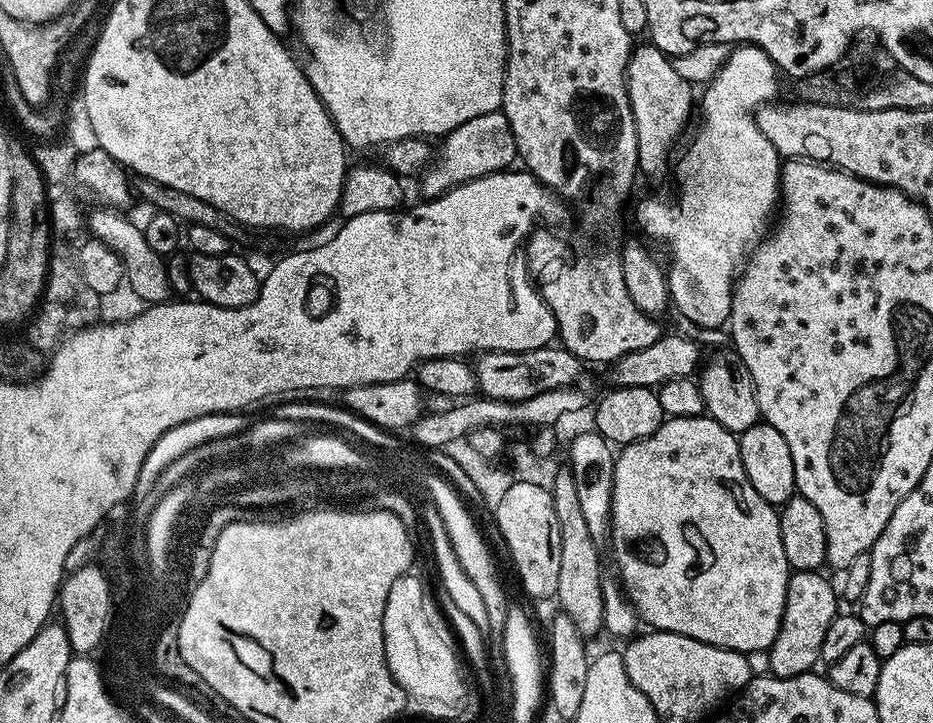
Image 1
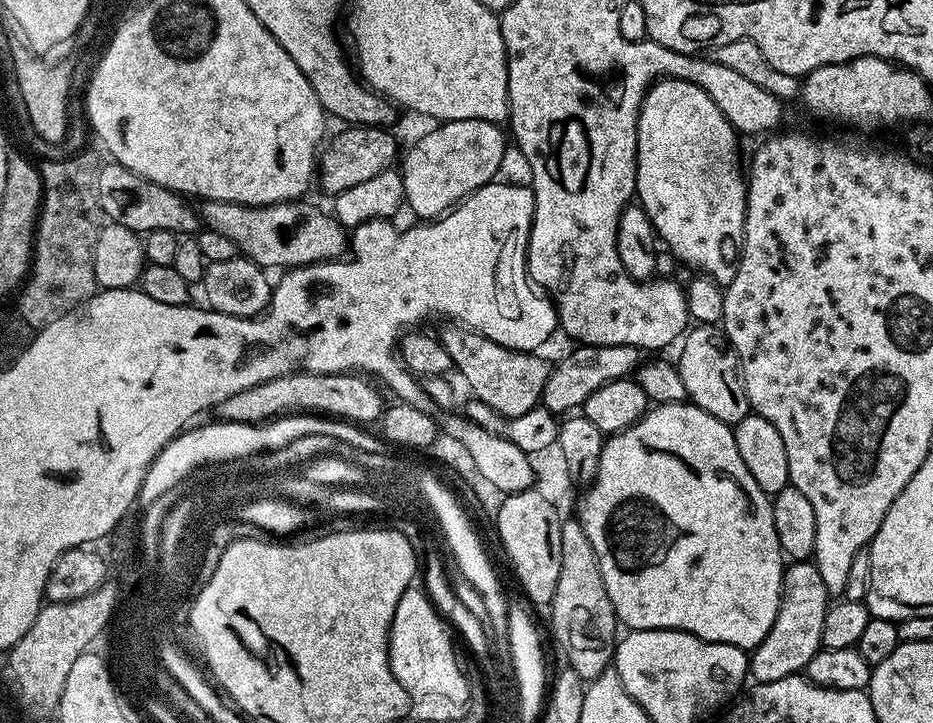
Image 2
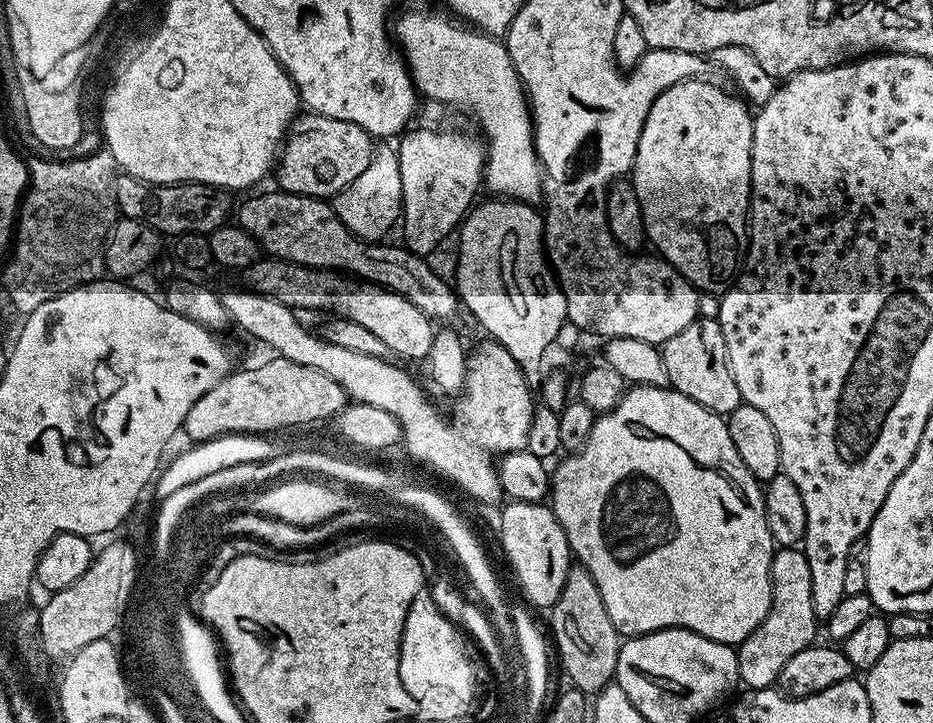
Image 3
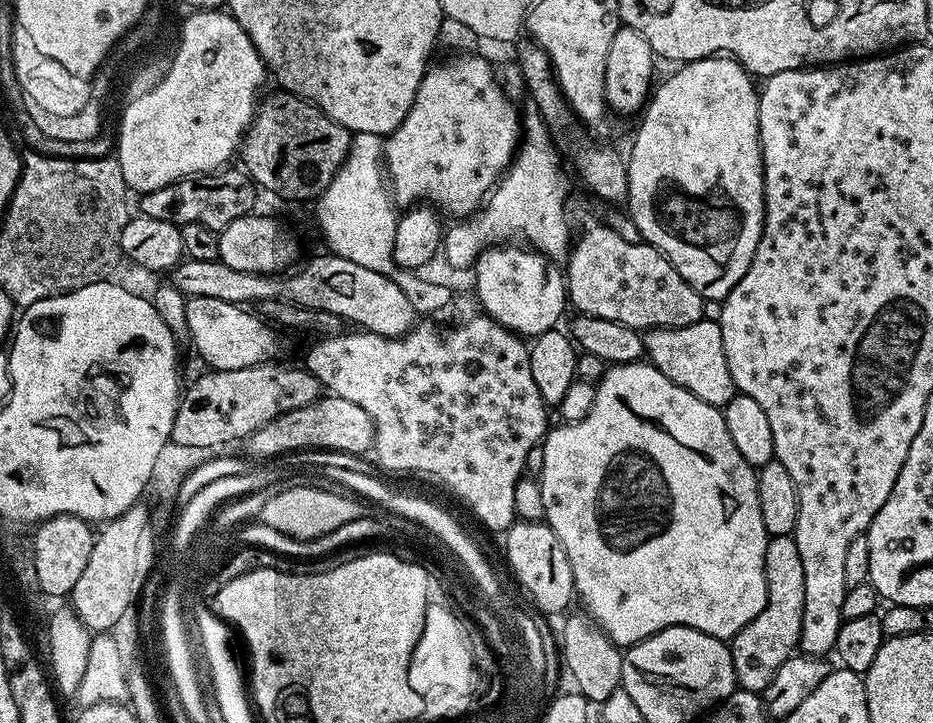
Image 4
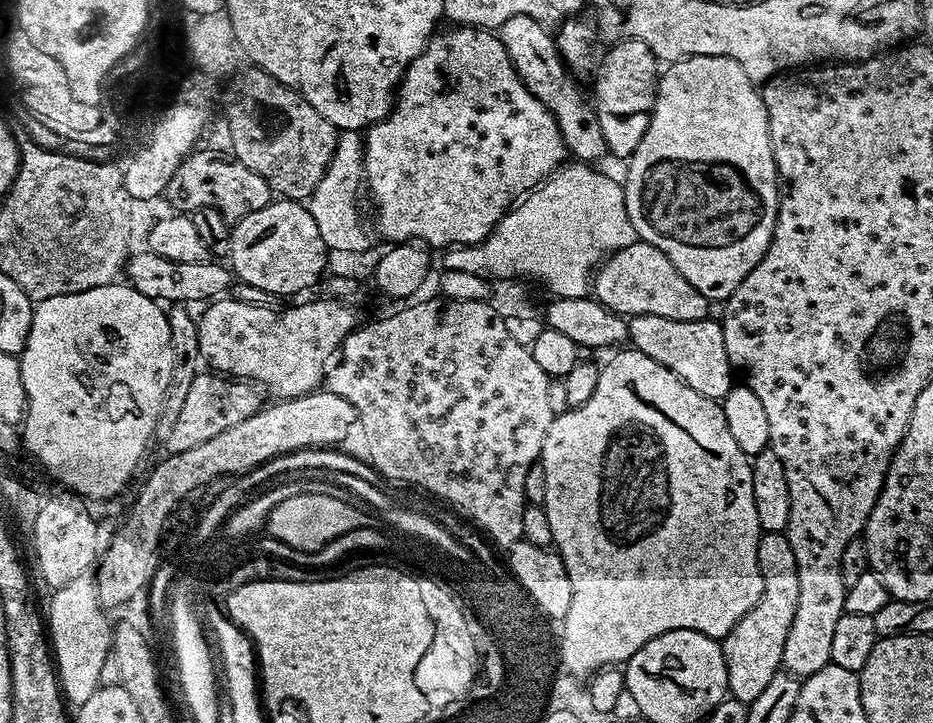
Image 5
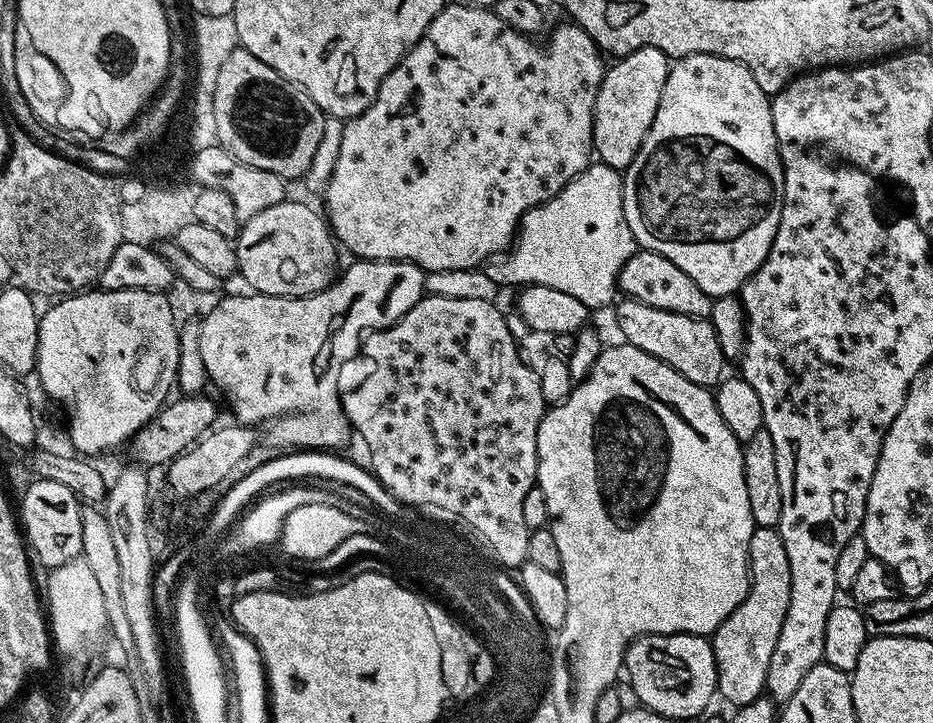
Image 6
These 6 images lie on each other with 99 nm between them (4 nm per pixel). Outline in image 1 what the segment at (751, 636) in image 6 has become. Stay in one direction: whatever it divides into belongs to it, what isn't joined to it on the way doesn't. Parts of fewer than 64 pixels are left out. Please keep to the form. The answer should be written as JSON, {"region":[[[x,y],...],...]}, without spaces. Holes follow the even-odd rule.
{"region":[[[823,571],[814,572],[792,572],[788,578],[786,586],[786,606],[782,614],[782,622],[778,634],[774,638],[771,648],[766,653],[768,659],[767,671],[773,676],[782,678],[794,678],[801,676],[804,672],[811,672],[817,665],[821,663],[820,651],[822,650],[822,637],[826,635],[826,629],[830,626],[830,622],[834,622],[834,618],[838,615],[836,608],[836,596],[838,600],[838,592],[832,589],[830,581],[824,577]]]}

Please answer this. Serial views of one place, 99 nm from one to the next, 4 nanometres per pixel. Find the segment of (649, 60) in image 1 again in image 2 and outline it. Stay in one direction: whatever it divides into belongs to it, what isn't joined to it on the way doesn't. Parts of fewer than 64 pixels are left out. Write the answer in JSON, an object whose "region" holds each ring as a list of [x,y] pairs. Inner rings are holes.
{"region":[[[661,78],[644,95],[644,103],[640,106],[640,120],[636,124],[636,196],[638,203],[650,218],[663,247],[665,244],[682,263],[697,268],[700,271],[697,273],[703,274],[707,279],[713,280],[721,286],[727,286],[734,278],[736,266],[740,262],[740,249],[744,247],[744,223],[748,209],[746,176],[743,171],[740,173],[740,148],[736,145],[736,139],[738,139],[736,129],[722,114],[722,110],[718,110],[718,106],[714,106],[710,94],[706,94],[706,90],[702,90],[698,85],[692,84],[688,80]]]}

